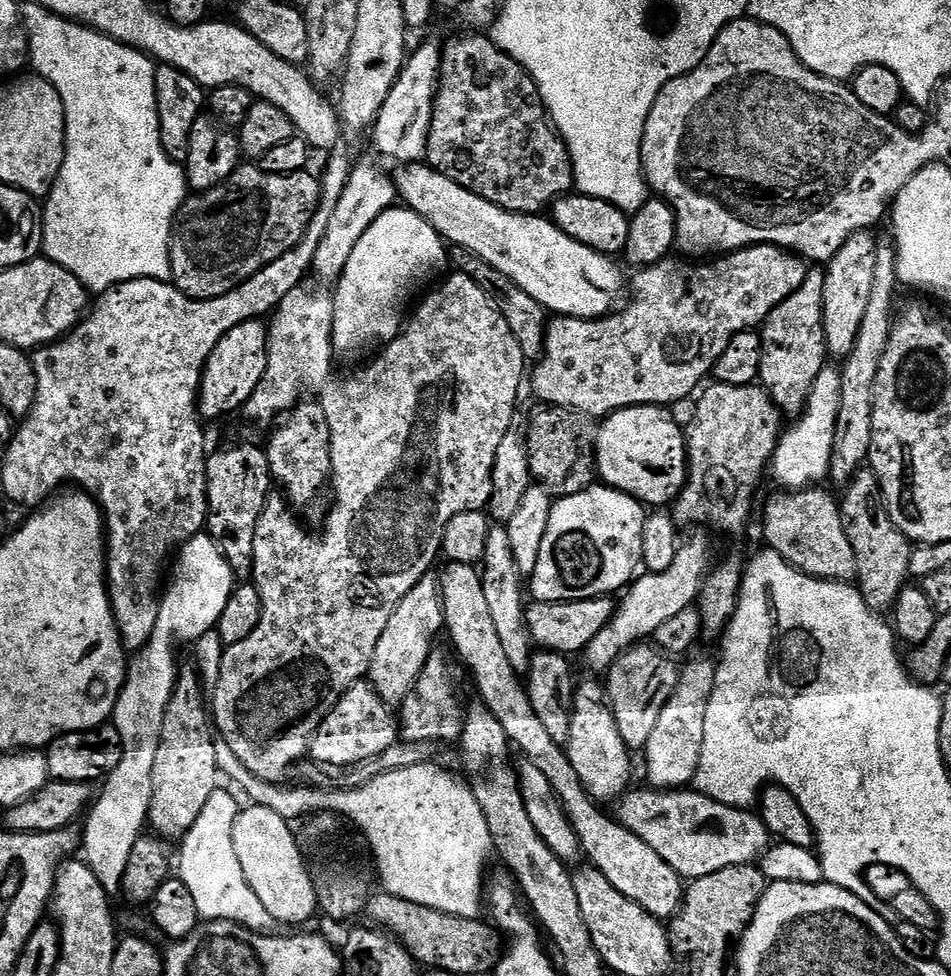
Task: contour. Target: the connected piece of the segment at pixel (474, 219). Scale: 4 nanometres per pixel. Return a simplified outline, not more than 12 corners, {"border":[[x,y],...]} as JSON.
{"border":[[413,162],[399,199],[549,313],[597,320],[620,268],[543,215]]}

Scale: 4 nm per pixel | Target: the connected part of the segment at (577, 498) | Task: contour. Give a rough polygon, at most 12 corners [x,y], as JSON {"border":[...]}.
{"border":[[607,486],[559,497],[531,599],[627,589],[645,505]]}

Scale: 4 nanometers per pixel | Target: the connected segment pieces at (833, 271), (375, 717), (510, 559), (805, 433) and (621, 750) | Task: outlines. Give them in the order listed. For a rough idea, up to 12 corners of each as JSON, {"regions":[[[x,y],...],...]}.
{"regions":[[[850,234],[824,268],[824,341],[847,358],[874,287],[878,240]],[[371,683],[321,722],[311,759],[344,770],[398,740]],[[489,527],[480,581],[510,666],[534,645],[507,527]],[[826,366],[780,437],[770,476],[784,490],[828,475],[842,390]],[[599,679],[575,685],[570,766],[589,796],[629,791],[634,756]]]}

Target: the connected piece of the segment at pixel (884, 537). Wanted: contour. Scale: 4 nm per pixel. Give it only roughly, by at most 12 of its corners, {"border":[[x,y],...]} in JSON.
{"border":[[872,471],[838,500],[862,598],[891,609],[914,545]]}

